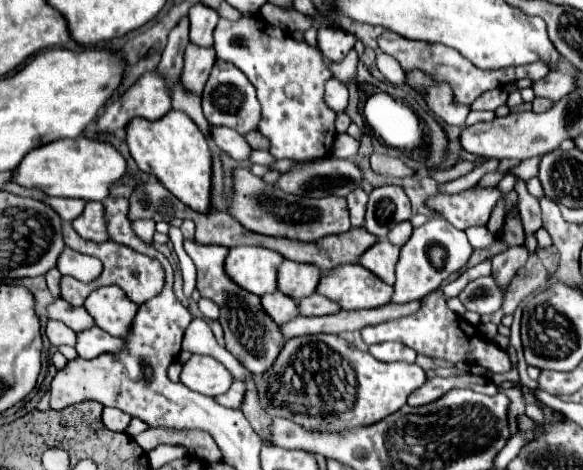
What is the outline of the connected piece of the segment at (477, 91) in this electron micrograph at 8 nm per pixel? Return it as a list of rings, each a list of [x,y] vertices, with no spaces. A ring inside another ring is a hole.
[[[386,31],[380,39],[378,45],[382,51],[390,53],[406,73],[410,73],[412,69],[420,69],[422,73],[426,73],[428,77],[432,77],[438,83],[448,83],[454,91],[454,101],[460,105],[472,105],[476,97],[480,97],[484,91],[492,91],[496,87],[504,87],[510,81],[518,81],[524,77],[530,77],[532,81],[542,79],[550,69],[544,63],[534,61],[532,65],[520,65],[520,67],[508,67],[508,69],[476,69],[476,65],[472,65],[464,55],[456,53],[456,49],[448,49],[446,45],[432,45],[432,43],[424,43],[424,41],[412,41],[406,37],[400,37],[392,31]]]

